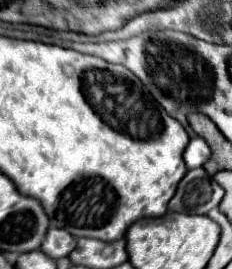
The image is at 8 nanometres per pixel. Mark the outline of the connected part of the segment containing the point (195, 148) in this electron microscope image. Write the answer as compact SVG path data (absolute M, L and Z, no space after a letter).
M194 137L194 139L188 143L186 151L184 151L186 167L188 167L188 169L202 167L202 165L210 159L210 155L212 155L212 151L210 151L210 147L206 145L206 141L204 141L202 137Z

